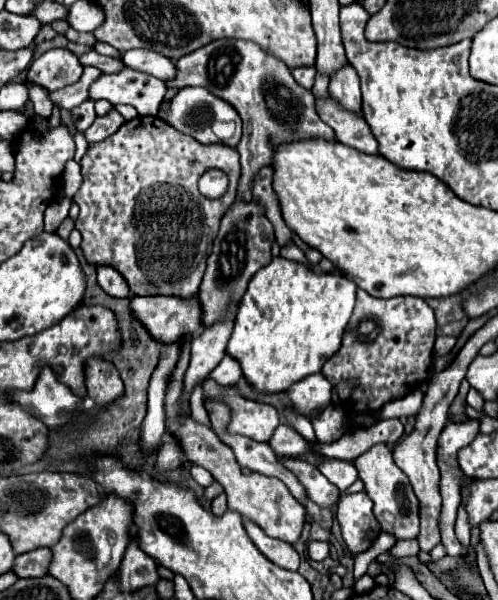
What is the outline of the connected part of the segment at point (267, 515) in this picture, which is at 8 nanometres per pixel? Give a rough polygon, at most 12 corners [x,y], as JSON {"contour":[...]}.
{"contour":[[184,341],[166,393],[166,431],[208,469],[228,509],[296,543],[306,507],[276,477],[242,475],[210,427],[180,419]]}

